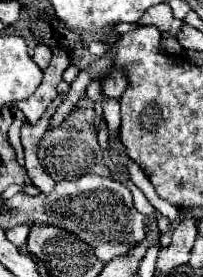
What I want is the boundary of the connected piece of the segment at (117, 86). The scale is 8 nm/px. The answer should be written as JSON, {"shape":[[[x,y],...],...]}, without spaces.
{"shape":[[[113,68],[109,76],[103,80],[103,94],[109,98],[119,98],[129,86],[129,80],[123,72],[123,68]]]}

